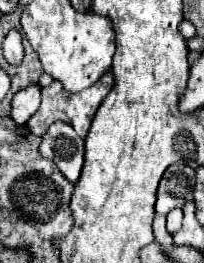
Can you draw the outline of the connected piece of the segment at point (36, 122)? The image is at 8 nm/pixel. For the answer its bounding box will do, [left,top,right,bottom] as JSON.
[26,72,112,138]

